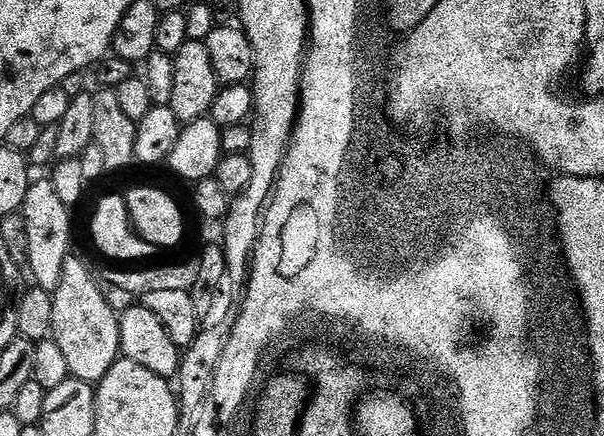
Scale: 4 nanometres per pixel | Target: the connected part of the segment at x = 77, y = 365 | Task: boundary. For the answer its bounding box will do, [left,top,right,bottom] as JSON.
[49,258,116,384]

